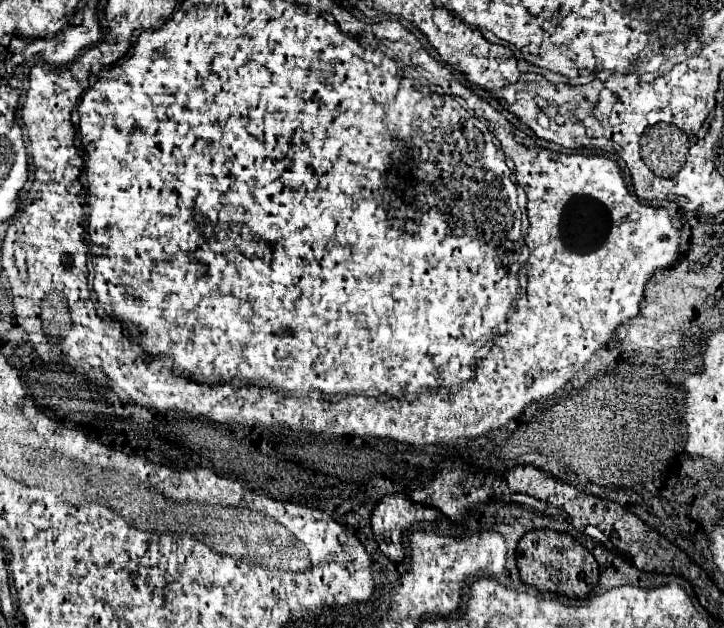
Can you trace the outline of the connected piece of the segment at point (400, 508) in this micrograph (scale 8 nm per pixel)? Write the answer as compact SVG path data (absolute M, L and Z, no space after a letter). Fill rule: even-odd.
M401 494L383 496L371 514L371 528L375 542L387 558L401 560L403 532L419 520L435 520L439 516L441 516L439 510L433 510L425 504L415 504Z

